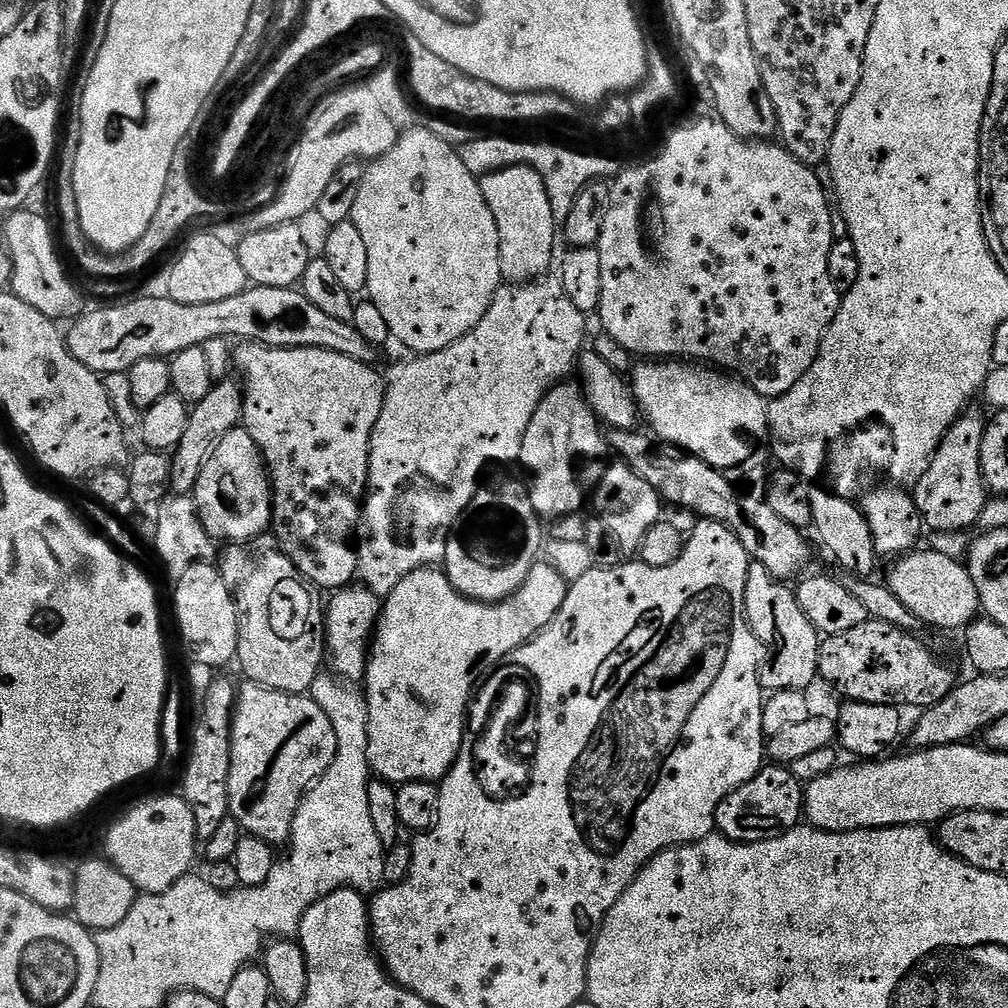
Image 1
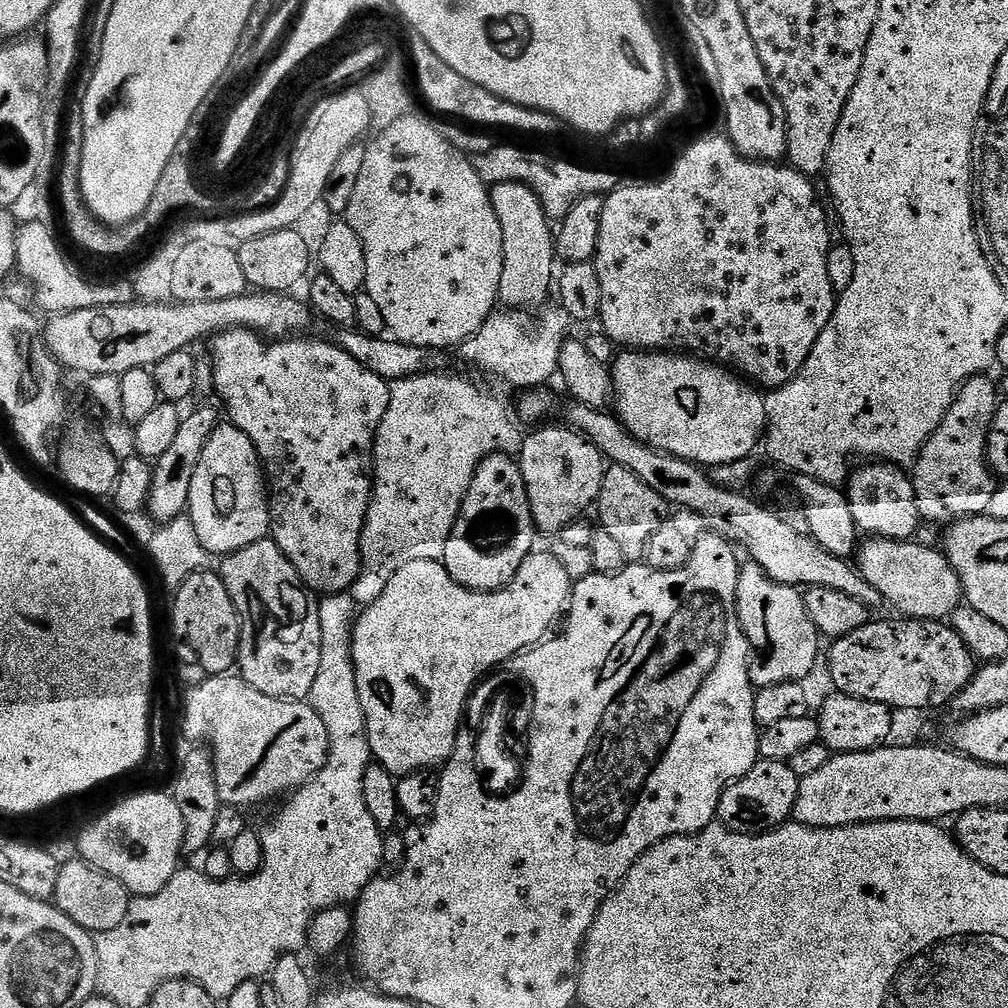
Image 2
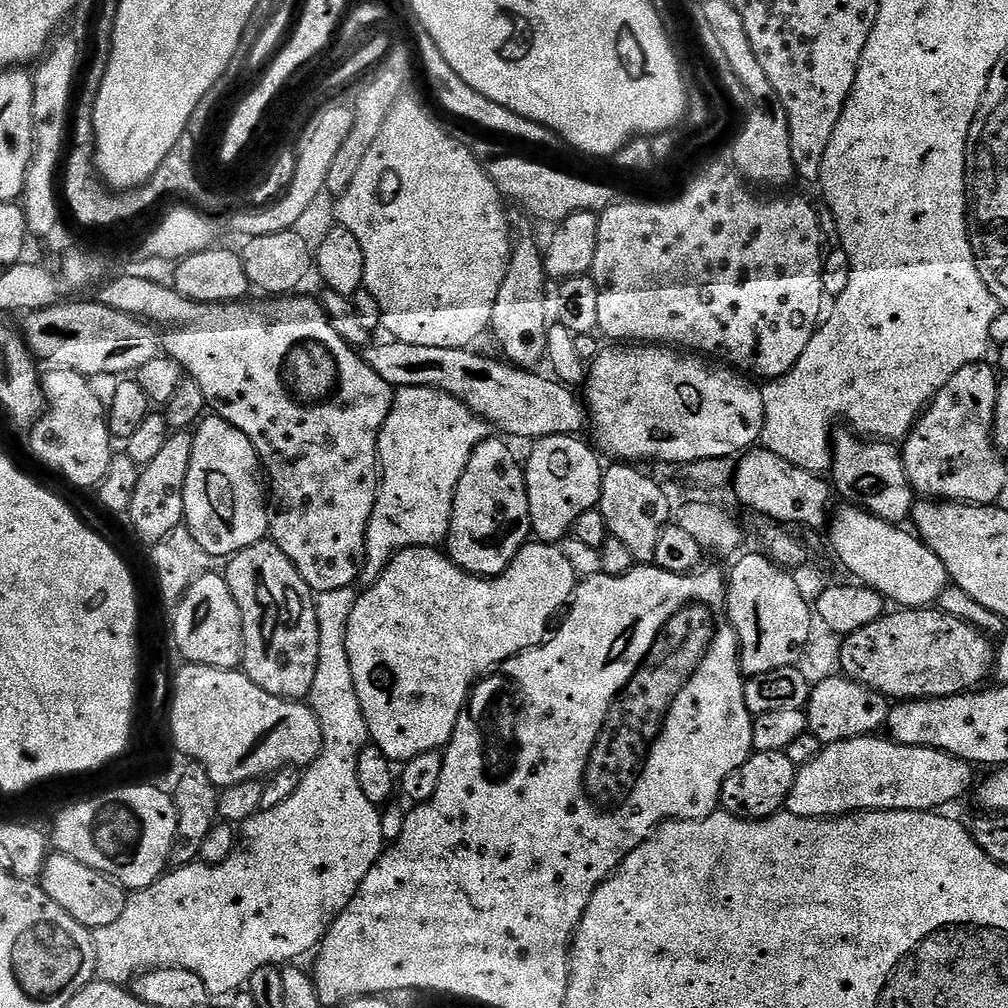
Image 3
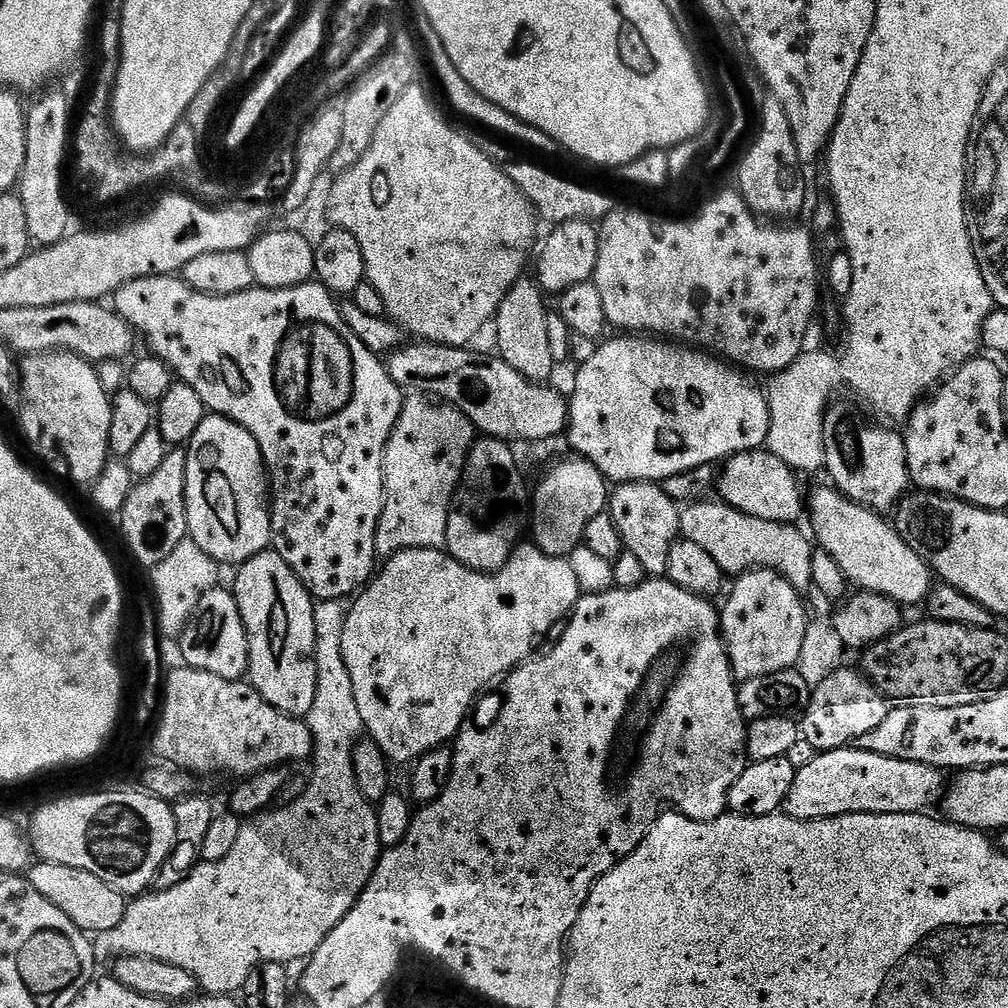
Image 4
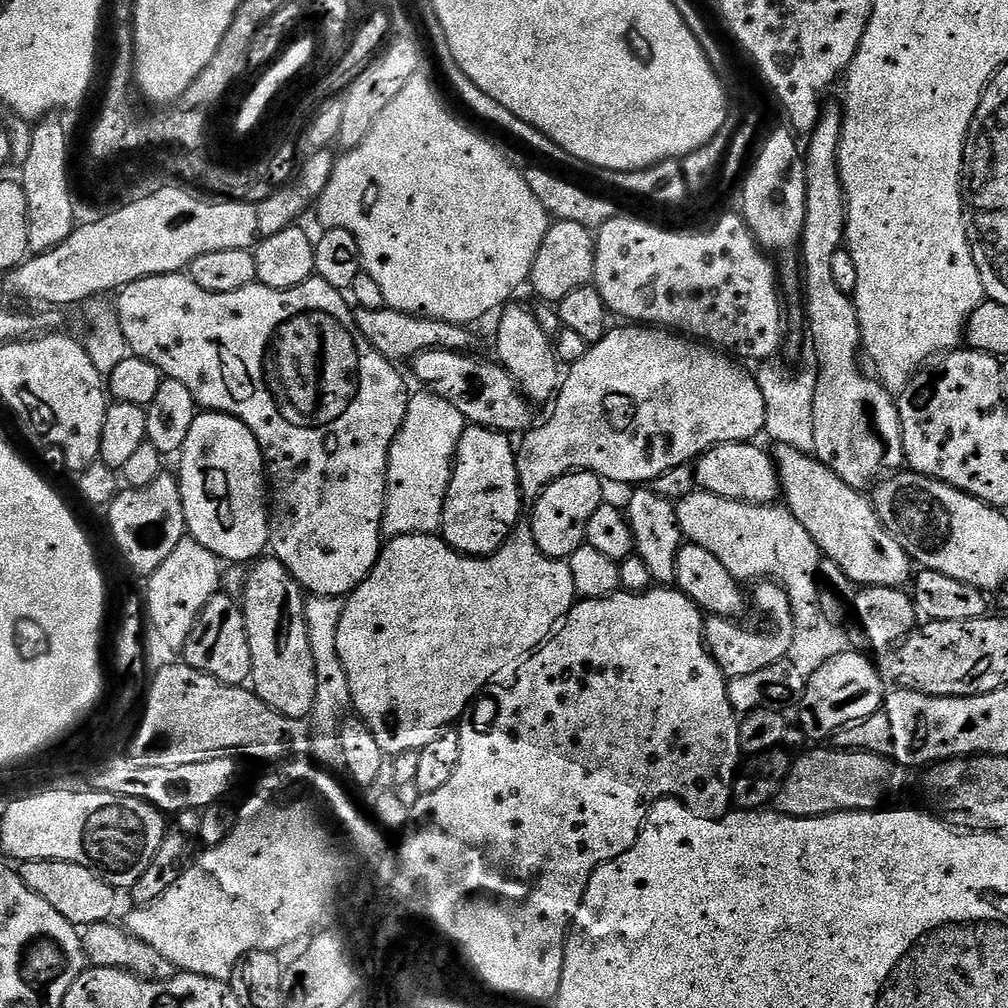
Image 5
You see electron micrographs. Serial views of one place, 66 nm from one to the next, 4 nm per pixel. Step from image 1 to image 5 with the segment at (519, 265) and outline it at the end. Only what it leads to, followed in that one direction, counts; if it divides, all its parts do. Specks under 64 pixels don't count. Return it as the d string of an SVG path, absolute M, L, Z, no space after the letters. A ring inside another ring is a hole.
M509 303L499 313L501 316L500 325L496 328L495 359L508 371L512 381L529 402L539 406L548 400L548 404L555 401L562 381L562 368L558 363L556 349L546 330L542 330L535 311L516 303Z

